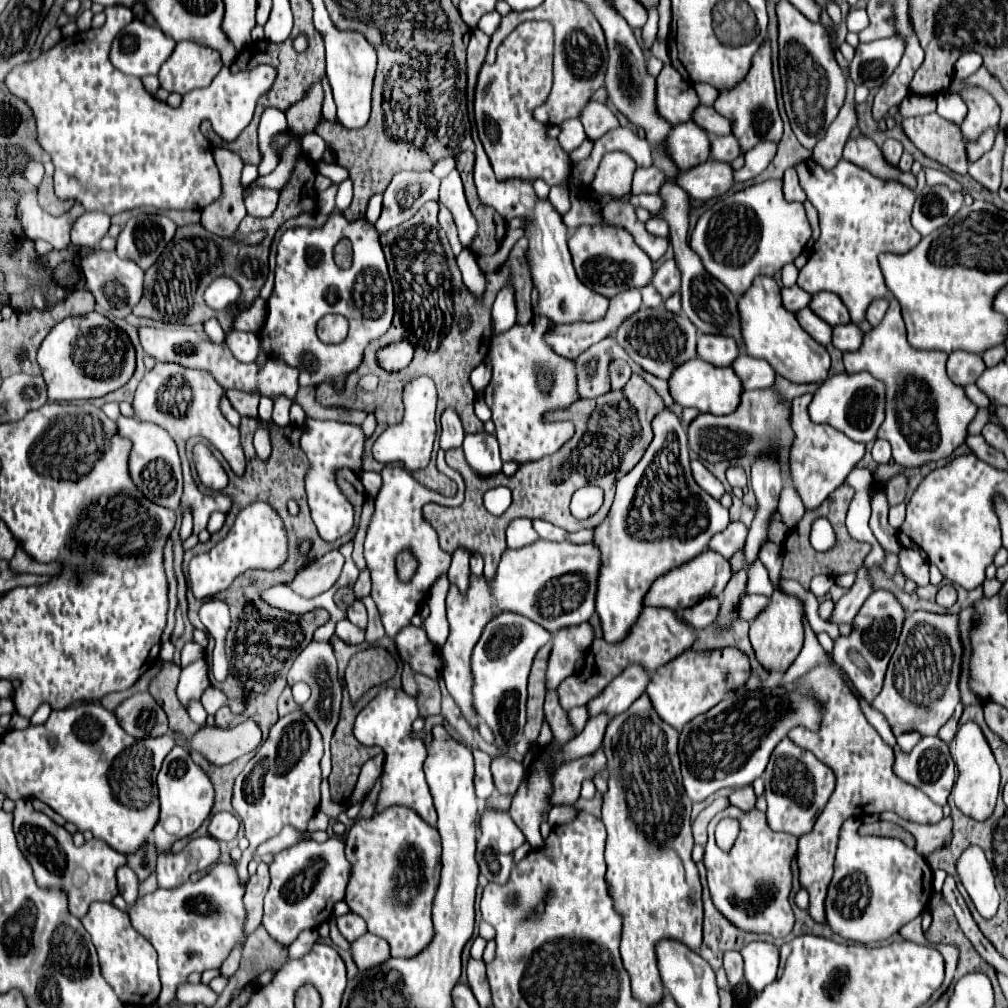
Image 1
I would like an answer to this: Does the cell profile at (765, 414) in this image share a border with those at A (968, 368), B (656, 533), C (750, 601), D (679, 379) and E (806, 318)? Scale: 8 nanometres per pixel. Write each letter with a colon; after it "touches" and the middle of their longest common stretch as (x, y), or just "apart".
A: apart
B: touches (687, 439)
C: apart
D: touches (729, 412)
E: apart

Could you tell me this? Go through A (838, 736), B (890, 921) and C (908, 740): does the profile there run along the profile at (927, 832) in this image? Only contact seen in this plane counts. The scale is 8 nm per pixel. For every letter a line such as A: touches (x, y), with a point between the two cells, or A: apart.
A: touches (919, 822)
B: touches (919, 853)
C: apart

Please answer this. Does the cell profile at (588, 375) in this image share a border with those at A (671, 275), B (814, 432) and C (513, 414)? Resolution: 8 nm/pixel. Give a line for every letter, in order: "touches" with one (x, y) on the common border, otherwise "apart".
A: apart
B: apart
C: touches (577, 379)

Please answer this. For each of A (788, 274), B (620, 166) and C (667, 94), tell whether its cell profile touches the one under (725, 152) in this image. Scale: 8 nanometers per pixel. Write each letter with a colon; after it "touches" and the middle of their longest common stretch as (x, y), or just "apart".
A: apart
B: apart
C: apart

